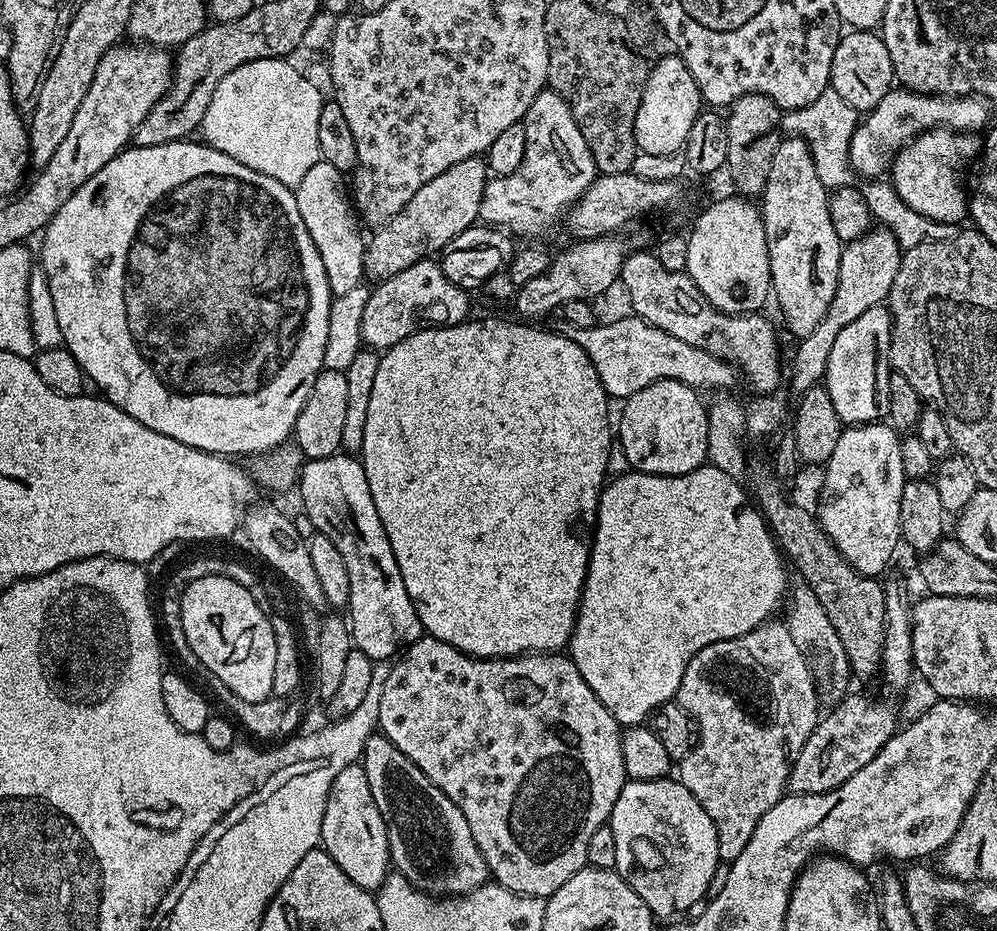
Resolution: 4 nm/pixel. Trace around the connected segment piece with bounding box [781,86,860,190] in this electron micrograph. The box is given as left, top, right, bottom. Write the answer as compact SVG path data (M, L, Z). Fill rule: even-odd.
M830 86L809 106L789 109L781 117L781 131L789 137L801 138L807 144L814 168L824 188L837 190L857 183L858 174L849 162L850 142L860 121L860 114L848 102L839 97Z

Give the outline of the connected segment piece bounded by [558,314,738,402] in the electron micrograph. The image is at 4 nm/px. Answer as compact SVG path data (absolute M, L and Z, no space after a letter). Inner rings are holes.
M627 315L621 320L612 320L609 324L598 322L593 328L579 328L565 323L561 323L558 328L565 340L573 340L575 344L582 346L582 350L586 350L590 362L594 362L594 370L606 394L613 401L623 402L629 396L637 394L638 390L660 379L676 379L697 390L735 389L738 372L732 364L674 338L643 320L641 316Z

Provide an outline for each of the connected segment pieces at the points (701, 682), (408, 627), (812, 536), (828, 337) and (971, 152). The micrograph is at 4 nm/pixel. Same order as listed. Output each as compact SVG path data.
M776 618L767 620L765 624L759 624L754 630L750 630L750 634L742 634L738 638L716 640L710 646L700 648L698 654L690 658L686 666L686 674L682 674L680 688L676 691L676 700L696 721L698 729L696 747L685 760L679 761L678 779L686 786L686 790L690 790L690 794L694 794L694 798L698 798L702 810L710 814L710 822L714 822L718 830L718 854L724 862L731 862L734 858L738 858L738 854L742 854L742 850L746 850L746 842L750 842L750 834L754 834L754 826L758 826L762 814L766 814L766 810L770 810L770 806L774 806L774 802L778 802L781 796L785 795L792 764L798 758L799 751L806 745L806 738L810 738L810 734L822 716L820 700L816 697L816 680L812 677L811 666L808 665L809 657L798 649L796 643L793 643L787 623L780 621L779 624L778 621L779 619Z
M348 454L343 458L345 460L307 461L300 469L298 493L309 522L316 527L313 529L319 535L330 538L346 562L350 578L346 616L350 621L355 651L366 654L374 662L391 661L425 635L425 631L414 610L414 602L410 602L410 594L406 594L406 582L402 582L382 518L378 518L364 465L355 455Z
M753 459L747 465L746 480L758 511L772 529L781 553L786 554L795 575L804 578L814 590L823 610L829 615L830 623L844 647L847 667L852 667L860 676L875 677L880 671L880 655L884 646L885 585L879 584L881 581L877 577L863 576L846 563L838 546L834 546L832 539L822 530L815 515L809 509L807 512L802 505L795 504L784 493L787 492L785 485L773 475L773 465L767 459Z
M872 226L857 240L845 243L840 249L838 262L838 290L834 290L834 302L826 310L826 318L806 335L799 337L796 353L792 356L792 388L799 394L817 387L823 379L826 362L830 362L830 350L834 338L838 338L844 327L850 326L854 318L859 318L870 306L878 306L887 301L890 286L894 286L894 274L898 274L902 249L896 235L889 228Z
M931 128L929 132L915 136L897 152L896 159L890 165L890 183L910 210L918 210L918 214L940 224L959 225L960 219L968 216L970 199L966 188L964 192L964 171L971 164L973 167L981 152L979 135L958 132L954 128Z

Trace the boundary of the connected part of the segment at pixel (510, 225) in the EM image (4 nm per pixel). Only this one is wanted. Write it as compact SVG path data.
M545 90L534 98L523 118L526 130L526 158L514 174L492 176L482 190L479 219L509 233L540 236L562 220L597 178L590 148L571 114L570 106L558 93Z

